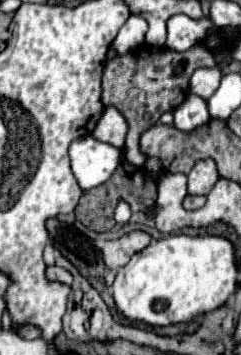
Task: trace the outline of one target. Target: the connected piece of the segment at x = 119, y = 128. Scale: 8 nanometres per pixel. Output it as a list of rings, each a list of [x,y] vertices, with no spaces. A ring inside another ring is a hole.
[[[107,106],[103,116],[99,118],[95,130],[93,130],[93,136],[97,140],[101,140],[101,142],[107,142],[107,144],[113,144],[117,148],[123,148],[127,130],[129,130],[129,124],[127,124],[125,116],[115,106]]]

